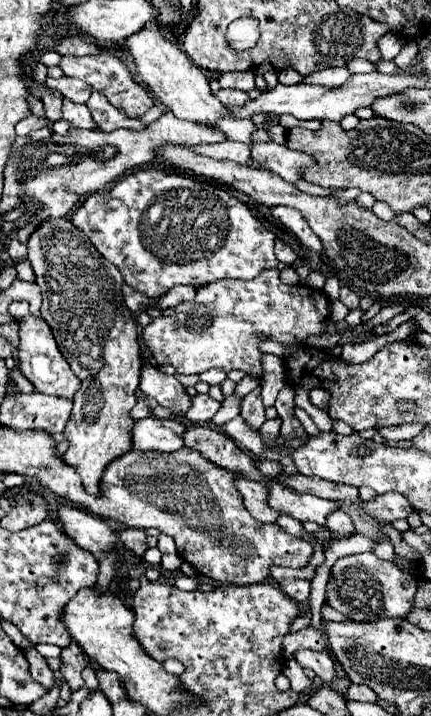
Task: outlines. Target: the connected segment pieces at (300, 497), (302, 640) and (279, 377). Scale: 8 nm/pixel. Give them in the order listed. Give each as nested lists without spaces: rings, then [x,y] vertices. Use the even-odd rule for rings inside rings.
[[[277,480],[267,484],[269,488],[269,504],[273,504],[273,508],[279,514],[287,514],[295,520],[301,522],[317,522],[319,526],[325,526],[327,516],[335,510],[339,510],[339,504],[333,500],[323,500],[317,496],[309,496],[309,494],[295,494],[289,492],[287,488],[281,488],[281,484]]]
[[[307,626],[307,628],[299,630],[299,632],[293,632],[293,634],[285,636],[285,640],[283,640],[283,656],[287,660],[293,660],[293,654],[299,648],[327,650],[327,642],[325,642],[323,632],[317,630],[317,628],[313,628],[313,626]]]
[[[267,354],[265,356],[265,376],[261,378],[261,396],[263,396],[263,404],[265,406],[273,406],[277,400],[279,390],[285,386],[285,368],[281,368],[281,360],[279,356]]]

